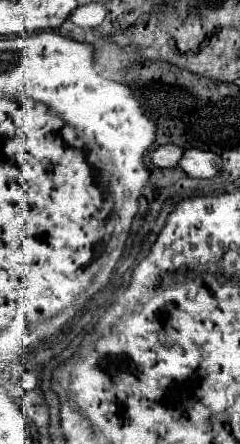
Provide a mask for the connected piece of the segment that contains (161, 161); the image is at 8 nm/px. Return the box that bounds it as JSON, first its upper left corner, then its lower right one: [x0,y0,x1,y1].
[149,144,183,168]

